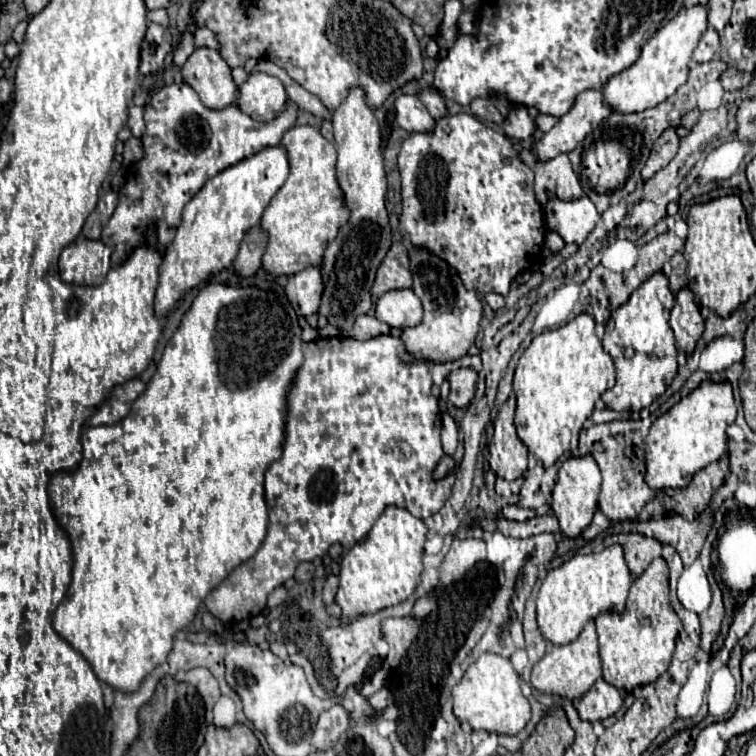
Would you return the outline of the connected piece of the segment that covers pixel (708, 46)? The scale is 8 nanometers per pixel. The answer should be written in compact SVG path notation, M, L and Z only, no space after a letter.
M707 29L707 31L701 35L697 49L693 51L693 61L697 61L697 63L707 63L707 61L711 61L713 53L715 53L717 49L719 49L719 35L717 35L717 31Z

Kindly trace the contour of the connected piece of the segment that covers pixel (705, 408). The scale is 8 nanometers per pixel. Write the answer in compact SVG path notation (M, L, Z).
M701 383L701 387L651 425L645 441L645 483L653 491L687 487L699 469L719 461L727 453L725 429L735 423L735 415L737 405L729 383Z

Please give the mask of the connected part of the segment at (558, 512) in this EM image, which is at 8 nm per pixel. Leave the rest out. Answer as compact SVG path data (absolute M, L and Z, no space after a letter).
M579 457L579 459L567 459L559 469L559 479L553 489L553 503L551 509L555 517L559 519L561 535L563 537L579 537L589 525L597 511L597 499L601 491L601 473L593 457Z

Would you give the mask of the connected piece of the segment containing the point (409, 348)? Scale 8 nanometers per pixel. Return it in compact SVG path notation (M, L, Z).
M409 249L411 255L411 273L413 273L413 291L421 299L425 317L421 325L403 329L401 341L407 353L413 355L413 361L425 363L449 363L467 355L469 347L475 343L479 321L481 321L481 301L475 291L467 291L453 267L443 259L429 255L427 251Z

